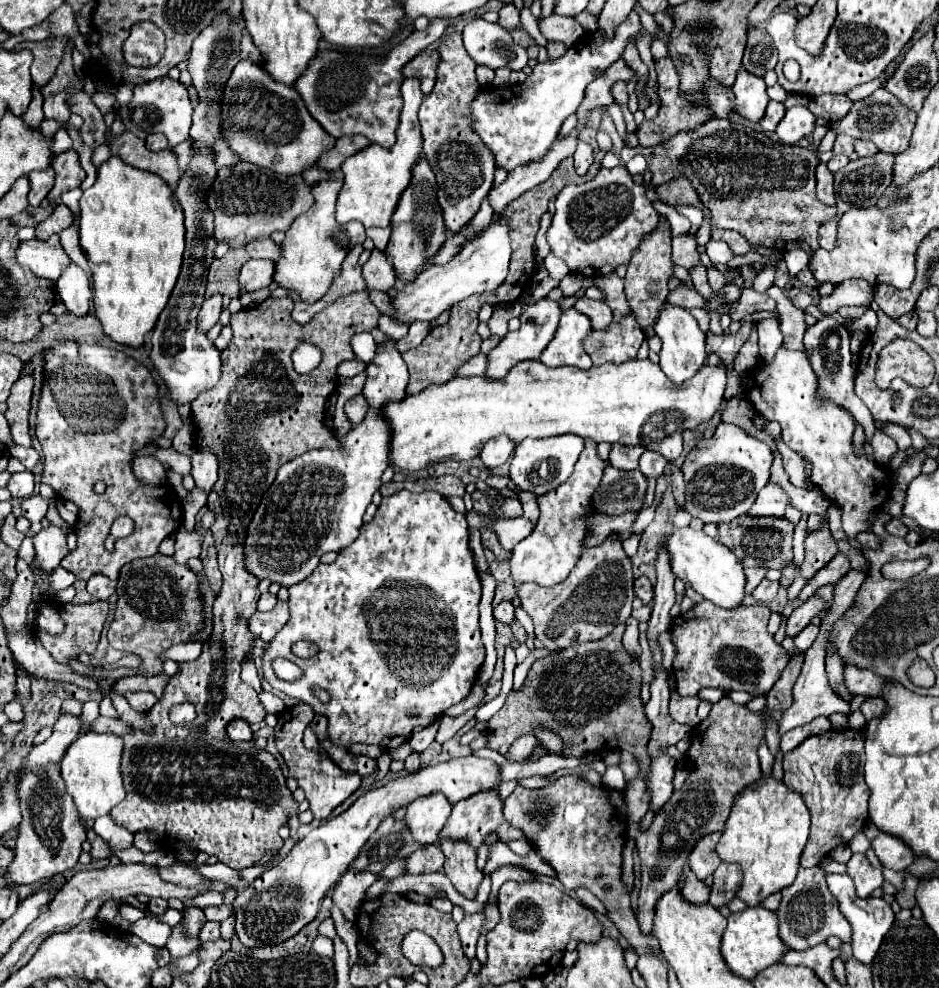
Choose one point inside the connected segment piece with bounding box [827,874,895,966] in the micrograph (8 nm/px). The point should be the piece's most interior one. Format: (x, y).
(870, 919)

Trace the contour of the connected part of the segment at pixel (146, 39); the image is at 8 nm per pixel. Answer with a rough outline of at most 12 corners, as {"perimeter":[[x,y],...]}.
{"perimeter":[[137,22],[123,46],[129,66],[155,66],[165,36]]}

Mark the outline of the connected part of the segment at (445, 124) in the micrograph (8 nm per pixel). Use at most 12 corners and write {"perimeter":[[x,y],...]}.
{"perimeter":[[461,32],[439,42],[419,108],[423,152],[451,232],[493,186],[469,118],[481,90]]}

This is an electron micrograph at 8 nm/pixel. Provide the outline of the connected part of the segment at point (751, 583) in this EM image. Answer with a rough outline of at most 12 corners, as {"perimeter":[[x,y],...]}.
{"perimeter":[[745,568],[747,594],[765,578],[765,568]]}

